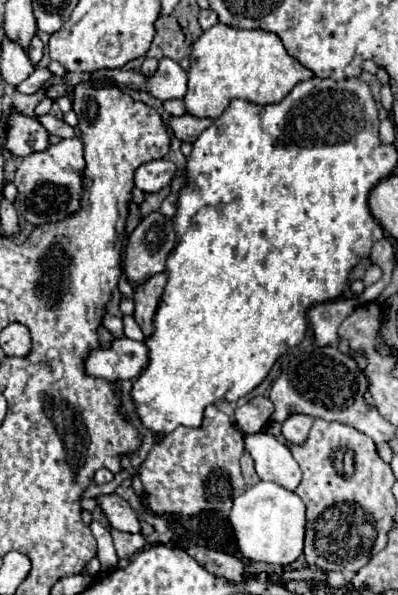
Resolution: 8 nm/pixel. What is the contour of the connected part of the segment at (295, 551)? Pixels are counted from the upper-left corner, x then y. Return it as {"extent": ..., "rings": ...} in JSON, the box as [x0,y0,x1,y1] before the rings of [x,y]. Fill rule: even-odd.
{"extent":[229,482,305,566],"rings":[[[257,482],[233,500],[229,522],[235,534],[237,550],[251,562],[287,566],[303,554],[305,504],[293,492],[273,482]]]}

